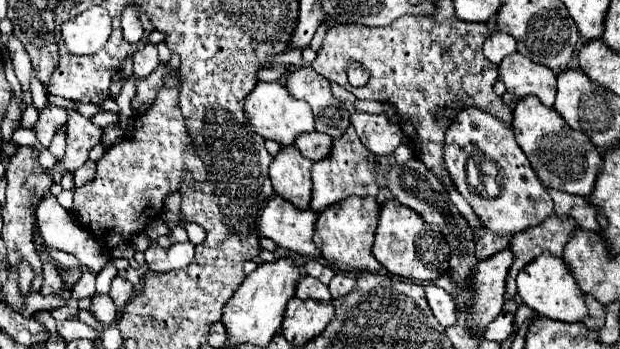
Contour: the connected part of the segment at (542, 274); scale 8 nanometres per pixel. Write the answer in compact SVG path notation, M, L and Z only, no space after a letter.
M542 253L538 255L532 263L528 263L516 277L518 283L518 295L522 301L538 311L540 315L556 321L566 321L566 323L578 323L588 315L588 309L584 305L584 293L576 285L574 277L568 273L564 261L560 257L554 257L552 253Z

